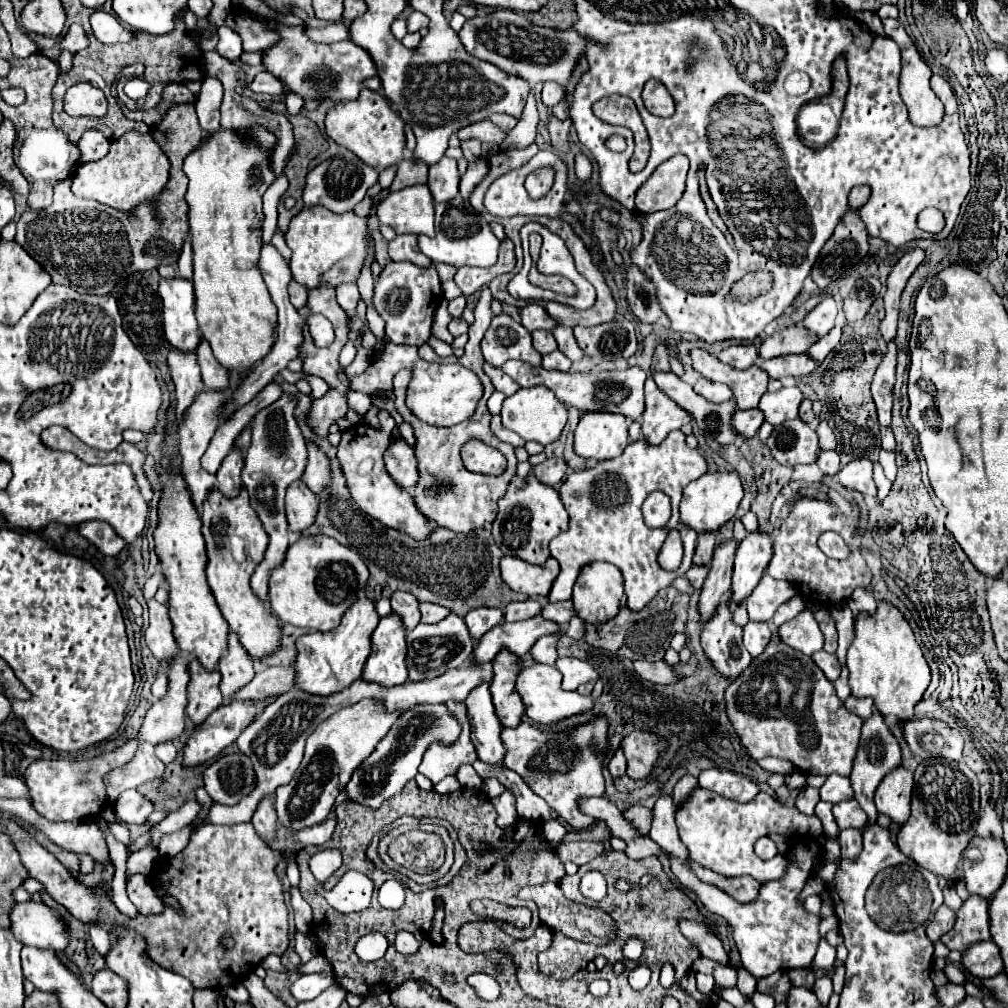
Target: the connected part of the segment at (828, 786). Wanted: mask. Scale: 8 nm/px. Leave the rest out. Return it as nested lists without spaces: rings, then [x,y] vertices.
[[[829,775],[823,787],[819,789],[819,793],[821,793],[821,801],[829,801],[829,803],[841,803],[853,799],[849,777],[841,777],[841,775]]]

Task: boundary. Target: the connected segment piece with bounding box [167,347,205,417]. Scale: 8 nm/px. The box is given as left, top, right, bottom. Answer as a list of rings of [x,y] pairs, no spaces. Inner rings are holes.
[[[171,347],[167,361],[169,361],[171,379],[175,383],[175,393],[177,393],[177,417],[181,417],[185,409],[193,403],[195,395],[205,391],[205,385],[199,373],[199,363],[195,353],[177,351],[175,347]]]

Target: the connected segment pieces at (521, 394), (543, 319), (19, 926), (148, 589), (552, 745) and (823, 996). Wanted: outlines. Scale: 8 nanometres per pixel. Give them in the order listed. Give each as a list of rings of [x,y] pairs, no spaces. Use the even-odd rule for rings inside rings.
[[[537,385],[537,387],[519,389],[511,397],[507,397],[503,401],[501,419],[503,419],[503,427],[505,429],[515,431],[525,441],[537,441],[541,445],[547,445],[547,443],[553,443],[555,439],[559,439],[559,435],[561,435],[561,431],[563,431],[563,427],[567,423],[567,409],[553,395],[553,391],[549,391],[547,387]]]
[[[531,303],[531,305],[527,305],[527,307],[521,309],[521,325],[523,325],[529,333],[533,333],[533,331],[537,331],[537,329],[553,331],[553,327],[557,327],[559,323],[557,323],[553,317],[549,317],[547,311],[545,311],[541,305]]]
[[[15,903],[9,913],[11,931],[23,945],[39,949],[63,951],[67,947],[67,931],[59,913],[45,903]]]
[[[155,573],[155,575],[145,583],[145,587],[143,587],[143,597],[145,597],[145,601],[155,595],[155,591],[157,591],[157,587],[159,587],[161,581],[163,581],[163,575],[161,575],[161,573]]]
[[[595,719],[573,733],[539,733],[533,725],[521,721],[517,727],[501,729],[501,741],[505,743],[503,765],[519,773],[529,787],[553,807],[569,827],[583,829],[593,823],[587,815],[577,815],[577,795],[595,797],[603,795],[601,759],[607,749],[607,723]]]
[[[829,977],[817,979],[817,981],[815,981],[815,985],[813,985],[813,993],[817,995],[817,999],[819,999],[819,1003],[821,1003],[821,1005],[827,1005],[827,1003],[829,1003],[829,997],[833,995],[831,979],[829,979]]]

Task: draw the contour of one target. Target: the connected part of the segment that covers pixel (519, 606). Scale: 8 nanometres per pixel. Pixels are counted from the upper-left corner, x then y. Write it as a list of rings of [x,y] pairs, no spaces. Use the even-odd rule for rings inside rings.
[[[535,599],[517,601],[517,603],[509,603],[505,607],[505,621],[525,621],[525,619],[531,619],[539,613],[541,613],[539,601],[535,601]]]

